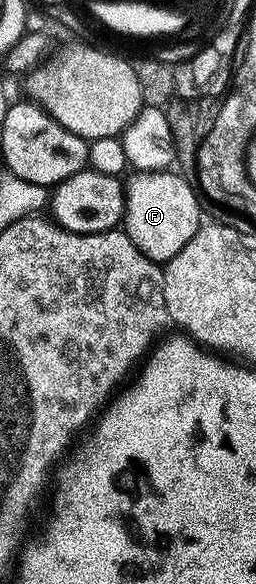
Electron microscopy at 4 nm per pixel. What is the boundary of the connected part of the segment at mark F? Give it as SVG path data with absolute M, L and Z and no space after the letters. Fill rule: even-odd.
M160 170L154 174L134 173L125 187L123 232L152 262L167 264L195 237L203 225L201 202L194 183L174 172ZM194 190L194 191L193 191ZM198 198L198 199L197 199ZM201 201L201 202L200 202Z

